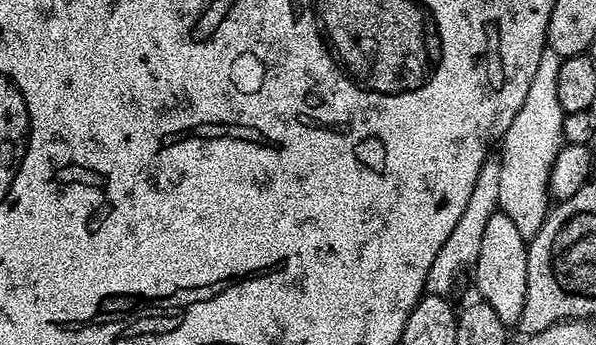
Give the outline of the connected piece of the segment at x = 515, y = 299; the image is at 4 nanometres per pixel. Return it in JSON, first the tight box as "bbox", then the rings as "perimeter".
{"bbox":[472,211,528,327],"perimeter":[[[501,211],[492,215],[484,230],[484,239],[480,242],[480,255],[472,266],[474,285],[478,288],[477,296],[496,311],[500,323],[508,327],[517,326],[524,311],[524,295],[528,287],[528,255],[526,254],[527,238],[520,235],[516,223],[508,219]]]}

